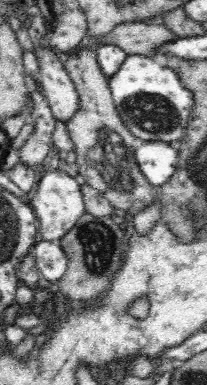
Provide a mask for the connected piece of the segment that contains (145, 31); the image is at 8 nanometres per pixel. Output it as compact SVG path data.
M161 22L119 23L110 33L99 39L99 45L121 47L127 55L154 56L162 44L171 42L177 35Z

